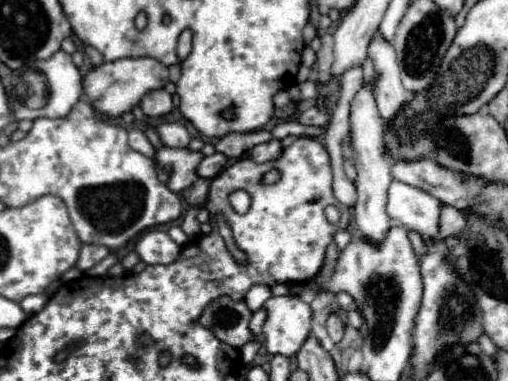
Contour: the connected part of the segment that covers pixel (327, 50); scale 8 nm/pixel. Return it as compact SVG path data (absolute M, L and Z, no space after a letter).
M323 34L321 36L321 50L317 52L317 82L319 84L329 84L331 82L331 66L333 66L333 36L331 34Z

